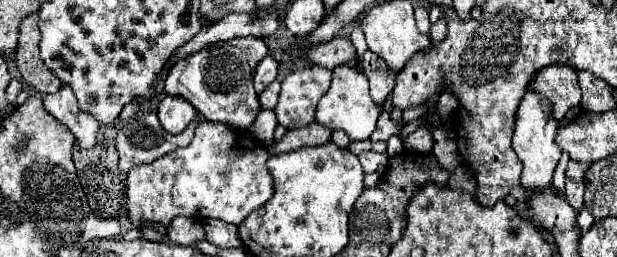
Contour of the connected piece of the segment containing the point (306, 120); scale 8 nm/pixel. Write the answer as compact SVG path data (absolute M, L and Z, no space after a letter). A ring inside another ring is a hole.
M307 66L287 74L281 82L279 102L273 108L277 122L287 128L303 128L315 120L315 106L329 90L331 70L323 66Z

